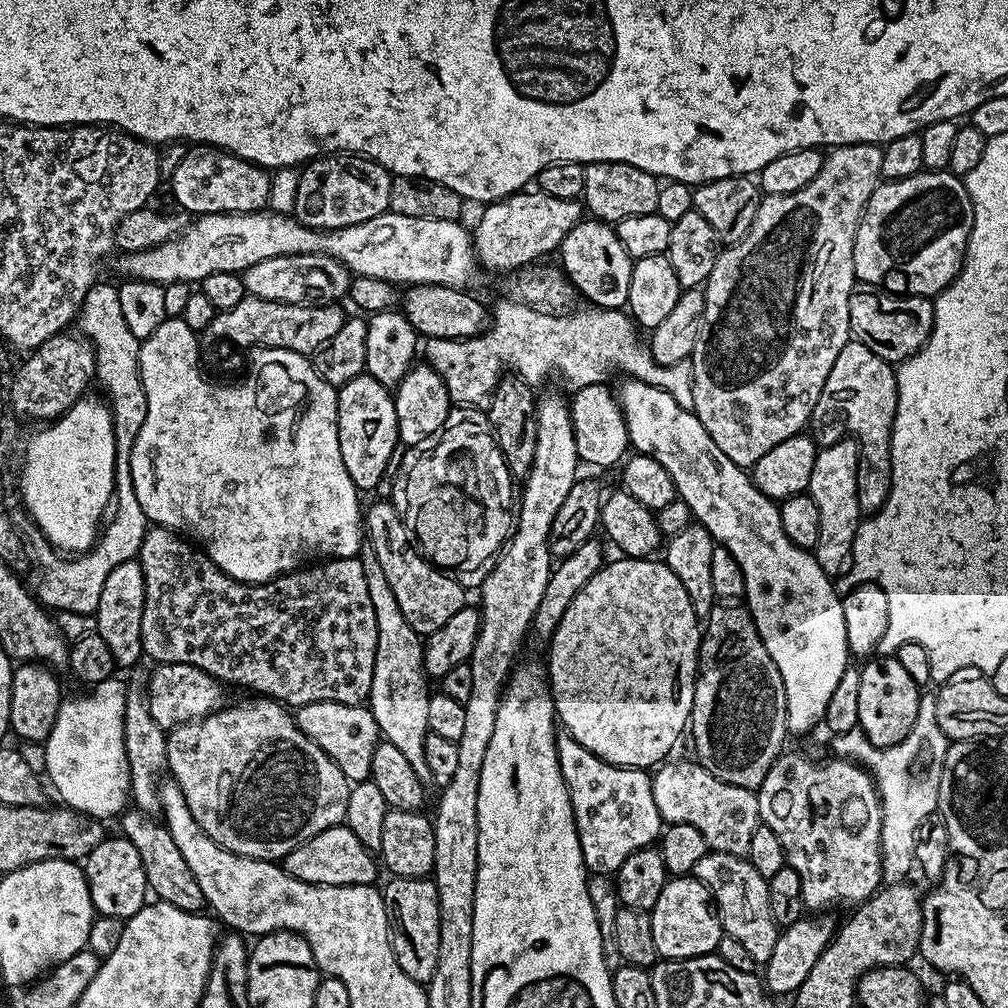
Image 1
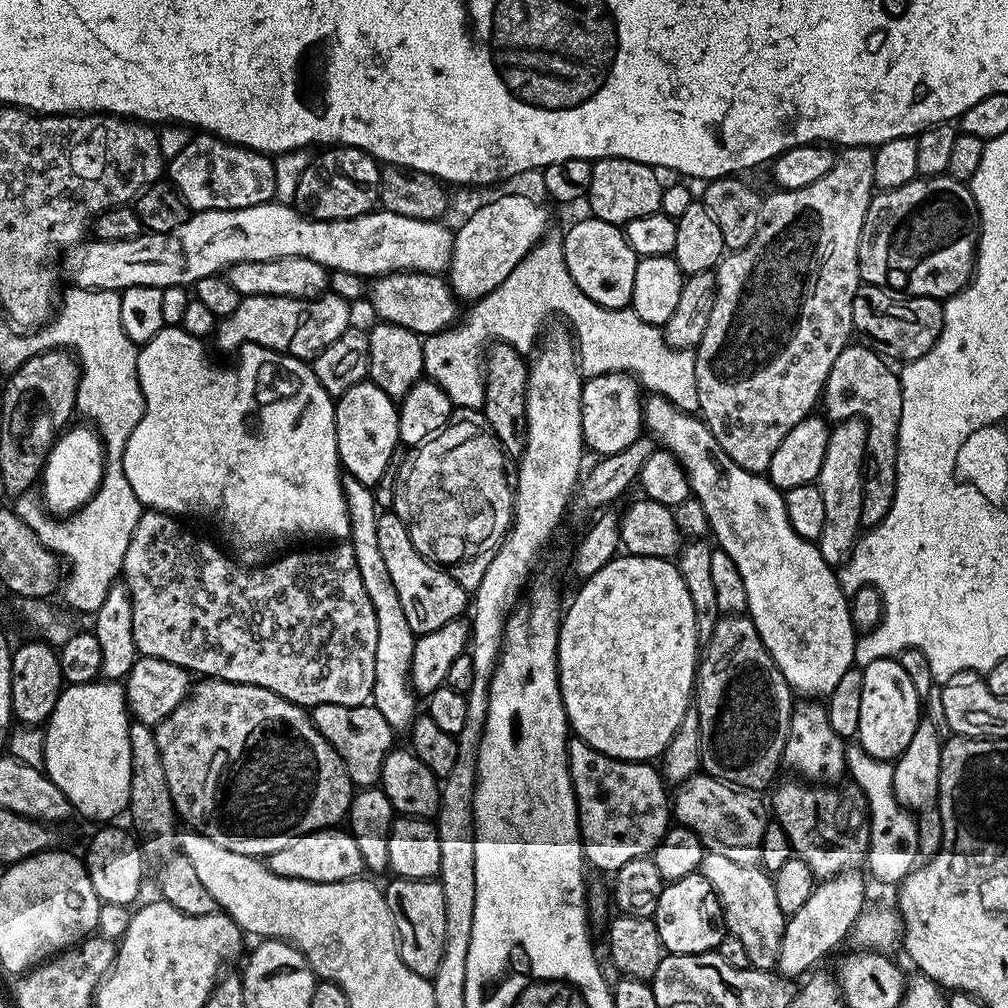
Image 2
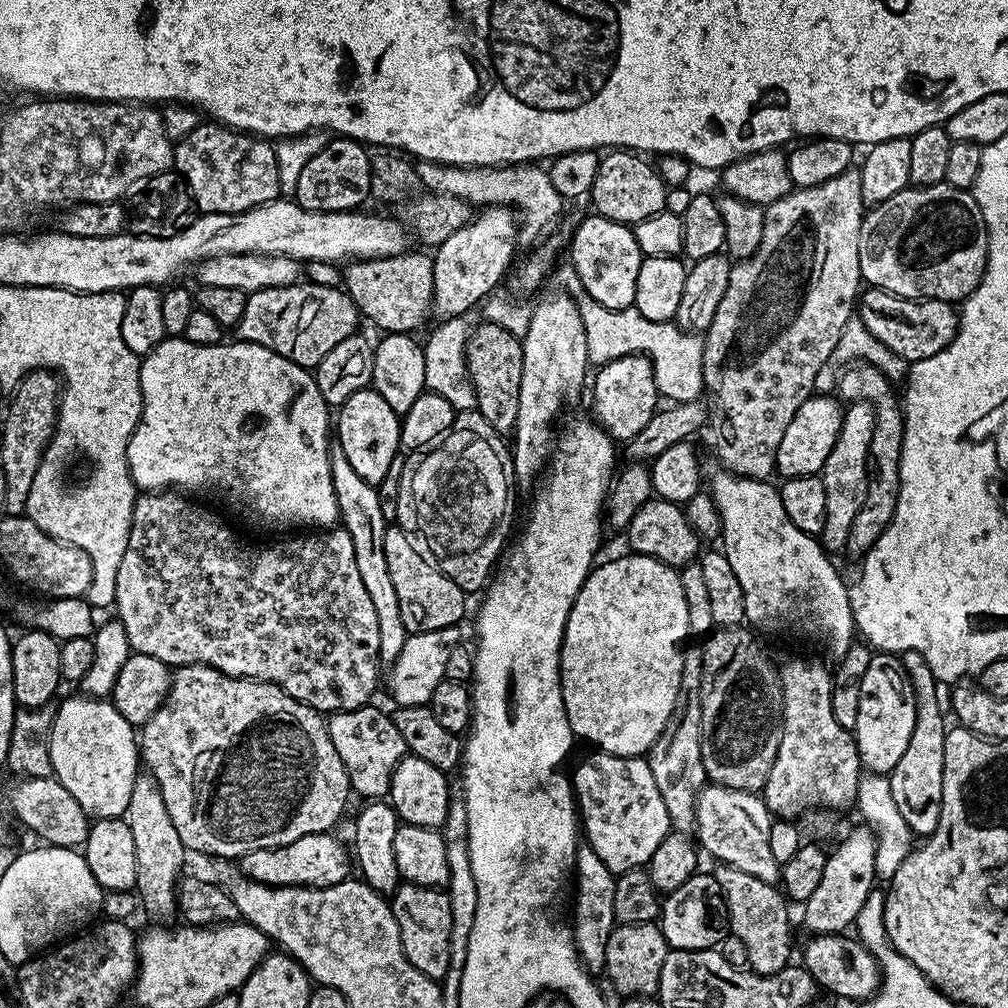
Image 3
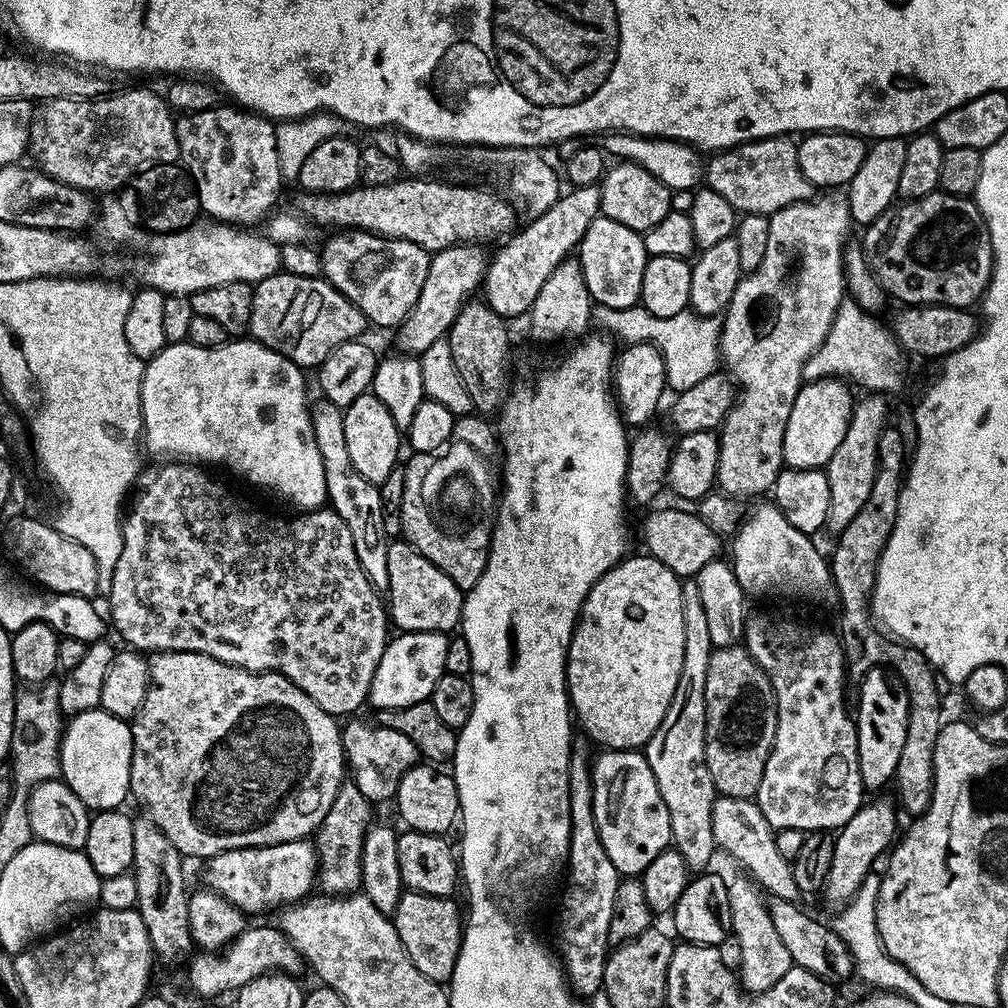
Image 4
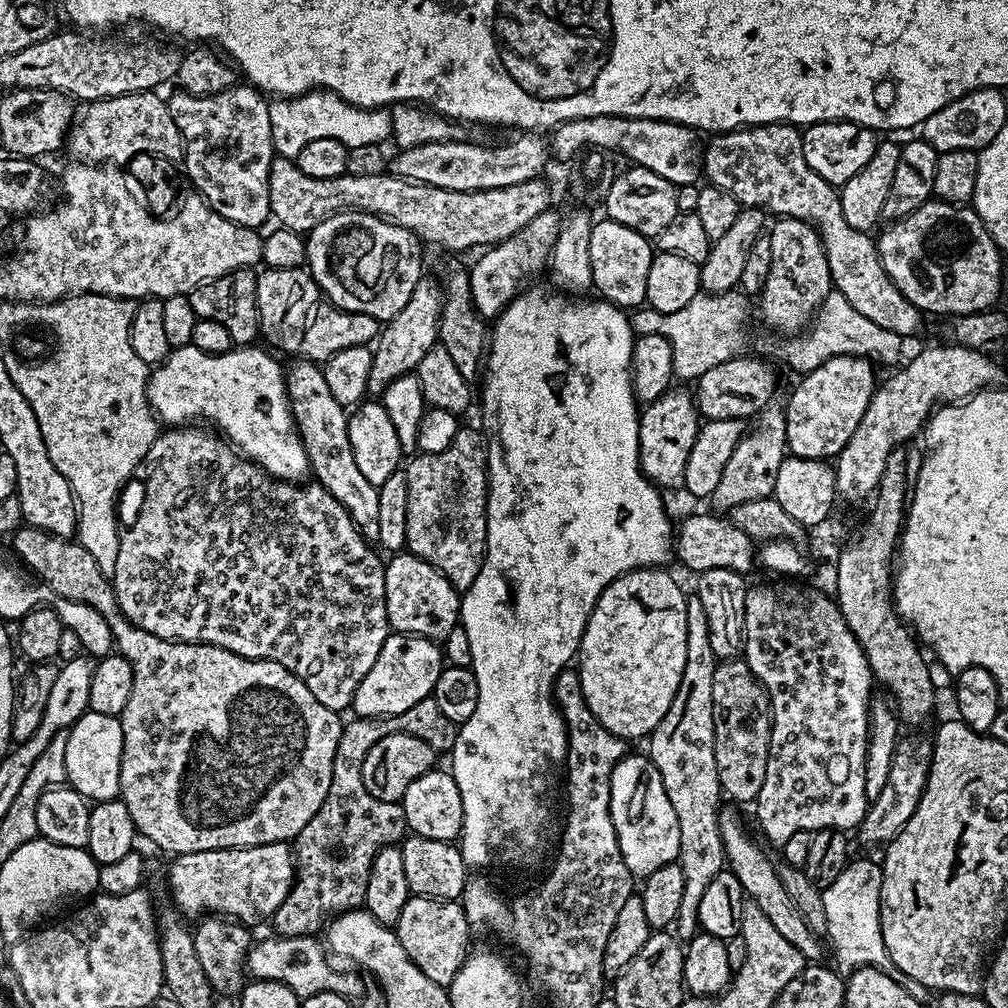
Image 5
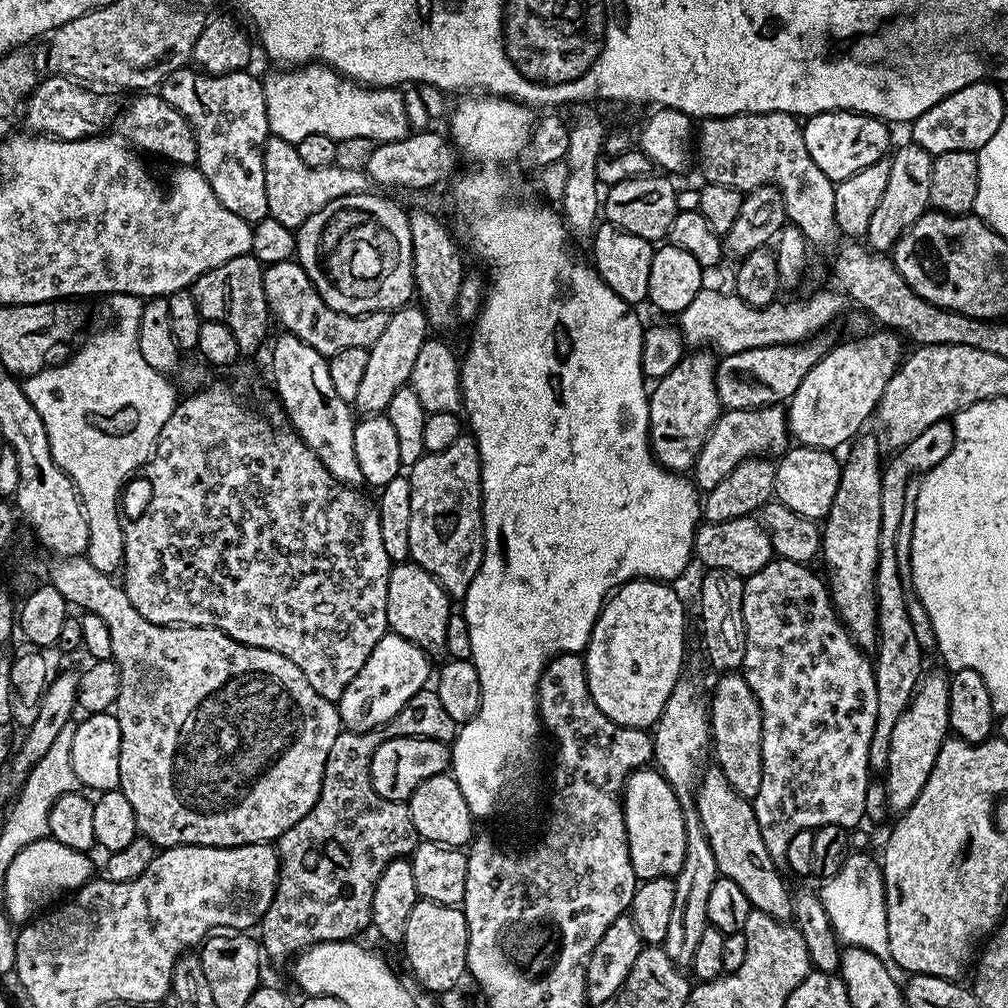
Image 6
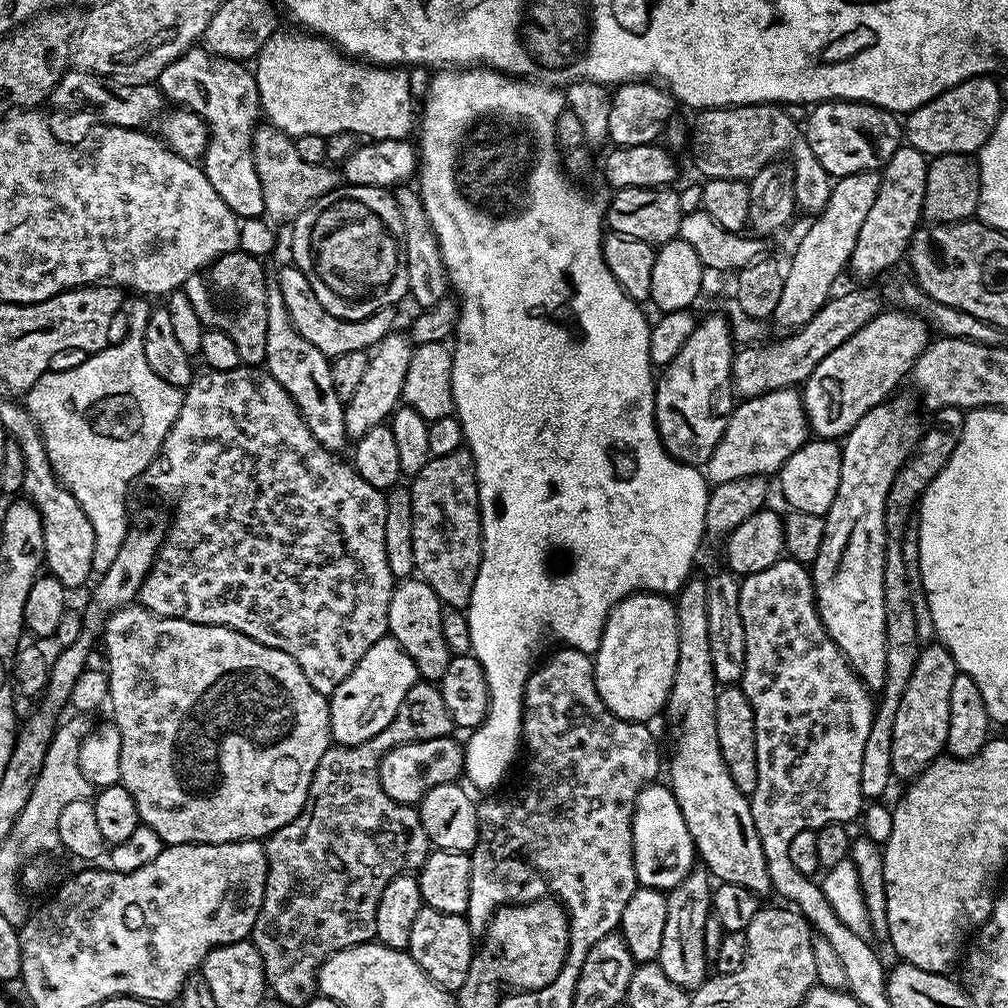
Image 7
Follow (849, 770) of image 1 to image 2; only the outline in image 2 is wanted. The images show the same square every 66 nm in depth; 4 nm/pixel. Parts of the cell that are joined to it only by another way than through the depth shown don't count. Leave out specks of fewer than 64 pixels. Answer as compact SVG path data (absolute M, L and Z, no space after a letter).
M791 779L771 789L770 812L775 823L786 830L793 853L806 862L808 869L821 881L863 865L868 855L869 825L860 792L852 786L821 786Z

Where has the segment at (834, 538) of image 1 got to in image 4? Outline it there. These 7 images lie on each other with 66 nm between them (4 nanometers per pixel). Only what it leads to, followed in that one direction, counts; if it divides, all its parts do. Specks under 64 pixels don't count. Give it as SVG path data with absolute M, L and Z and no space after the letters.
M864 394L864 397L855 401L850 418L850 426L846 426L846 435L842 437L842 443L838 450L834 450L834 458L826 466L828 481L830 482L830 510L828 511L827 527L833 528L833 533L840 533L843 528L850 526L850 521L857 516L858 510L866 506L866 498L870 498L870 490L874 486L876 477L876 459L878 458L878 442L880 435L884 433L888 420L888 404L883 395Z

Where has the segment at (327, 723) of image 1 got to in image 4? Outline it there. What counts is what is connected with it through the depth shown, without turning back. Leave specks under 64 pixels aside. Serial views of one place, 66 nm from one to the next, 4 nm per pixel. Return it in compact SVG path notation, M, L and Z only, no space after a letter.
M352 718L343 725L344 755L350 765L351 779L358 786L358 790L362 790L366 799L373 802L391 801L406 770L410 770L418 763L421 754L414 746L414 742L406 738L406 734L398 734L398 730L373 727L371 723L369 724L359 724L356 718Z

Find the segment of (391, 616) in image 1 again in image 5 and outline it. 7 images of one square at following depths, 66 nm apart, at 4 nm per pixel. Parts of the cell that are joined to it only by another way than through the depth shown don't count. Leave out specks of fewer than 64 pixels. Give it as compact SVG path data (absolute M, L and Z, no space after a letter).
M300 358L293 364L296 365L292 369L289 367L286 372L288 405L292 407L294 427L308 452L311 475L325 490L334 494L338 502L342 502L361 532L374 534L378 530L377 485L366 482L362 470L358 470L358 462L354 462L348 429L349 413L345 405L334 398L330 386L326 386L324 369L319 363Z

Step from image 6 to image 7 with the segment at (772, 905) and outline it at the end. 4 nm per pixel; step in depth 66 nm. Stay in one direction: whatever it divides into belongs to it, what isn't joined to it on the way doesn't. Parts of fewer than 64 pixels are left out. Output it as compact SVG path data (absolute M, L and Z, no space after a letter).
M696 579L685 580L674 600L678 618L678 666L666 712L676 719L676 732L680 737L676 740L672 761L666 764L667 783L682 810L682 818L686 818L699 863L719 883L746 886L757 897L764 898L772 892L772 883L770 870L766 870L766 854L762 854L762 842L754 826L752 805L749 797L734 786L734 778L730 778L730 770L726 770L718 746L718 685L710 662L710 618L706 610L708 581Z

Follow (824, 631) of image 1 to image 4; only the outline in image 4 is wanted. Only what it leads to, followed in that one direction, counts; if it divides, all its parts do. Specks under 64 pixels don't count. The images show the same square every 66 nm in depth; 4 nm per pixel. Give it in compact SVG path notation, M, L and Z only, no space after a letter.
M775 503L760 504L743 517L731 537L730 563L742 590L752 596L797 596L824 604L834 596L834 572L829 561L812 545L813 537L786 522Z

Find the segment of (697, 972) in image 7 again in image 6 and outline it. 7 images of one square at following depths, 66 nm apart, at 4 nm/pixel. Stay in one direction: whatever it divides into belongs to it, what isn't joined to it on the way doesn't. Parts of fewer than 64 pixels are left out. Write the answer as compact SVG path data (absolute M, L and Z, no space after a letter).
M681 678L666 702L664 713L654 725L652 755L655 767L670 782L680 807L684 809L686 858L682 862L682 870L674 877L674 911L670 913L670 926L666 930L666 938L662 945L666 954L670 954L672 961L682 970L691 969L694 950L702 938L702 930L709 927L710 890L714 890L714 882L720 876L718 862L714 862L714 850L710 850L710 842L693 807L694 785L705 767L704 748L706 752L709 744L710 700L706 695L706 688L696 680Z

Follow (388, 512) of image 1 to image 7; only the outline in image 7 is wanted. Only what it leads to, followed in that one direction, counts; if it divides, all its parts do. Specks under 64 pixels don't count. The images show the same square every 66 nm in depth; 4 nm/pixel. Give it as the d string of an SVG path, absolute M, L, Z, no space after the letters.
M404 578L393 587L388 607L387 635L396 639L398 646L412 659L417 673L425 681L439 682L444 677L450 653L446 638L442 638L442 605L438 594L430 590L425 580Z

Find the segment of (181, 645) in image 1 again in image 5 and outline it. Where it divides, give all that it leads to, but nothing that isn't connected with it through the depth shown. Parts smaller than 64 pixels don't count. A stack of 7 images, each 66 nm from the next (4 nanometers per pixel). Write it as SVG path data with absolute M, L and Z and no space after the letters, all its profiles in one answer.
M172 426L167 430L161 431L157 435L156 441L152 443L151 459L156 459L156 465L148 472L148 481L144 484L144 501L140 504L140 513L136 516L132 528L124 528L120 534L120 545L118 546L118 562L114 562L114 574L110 577L112 591L116 594L116 604L120 607L120 613L129 620L134 626L138 626L142 630L146 630L150 634L154 634L163 640L187 640L190 644L217 644L226 650L230 650L239 656L245 656L251 660L269 660L270 662L278 662L282 666L286 666L286 670L290 670L302 682L306 682L306 690L310 690L310 694L314 694L314 698L318 698L318 702L322 702L322 706L326 706L330 710L334 710L338 714L345 710L351 709L352 695L358 690L358 686L362 682L362 678L366 678L366 674L370 674L370 666L374 666L374 662L378 658L378 654L382 650L382 646L386 642L386 638L390 635L388 627L388 615L386 614L386 594L384 593L384 564L382 560L376 557L377 549L367 544L365 533L357 528L356 523L347 510L342 506L342 502L338 502L338 498L334 498L334 494L330 494L324 489L323 485L317 482L305 483L301 486L296 482L286 480L278 480L268 475L258 464L252 463L251 460L245 458L233 445L229 444L223 435L217 434L215 431L207 432L204 426Z

